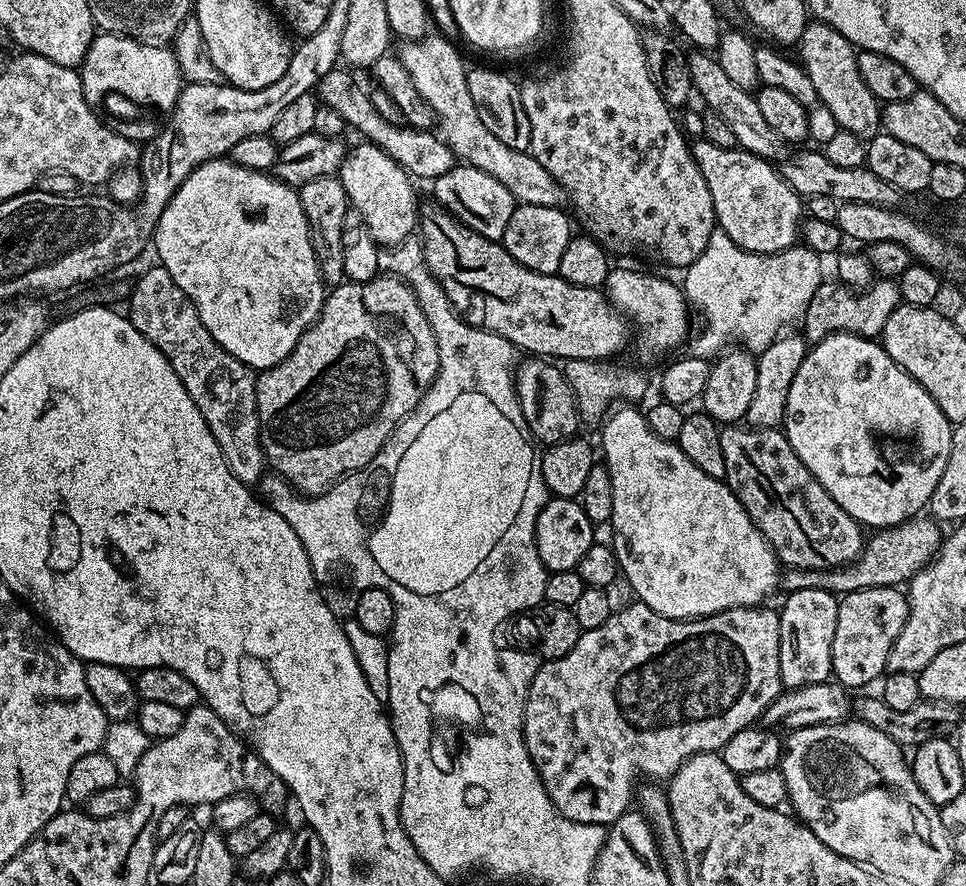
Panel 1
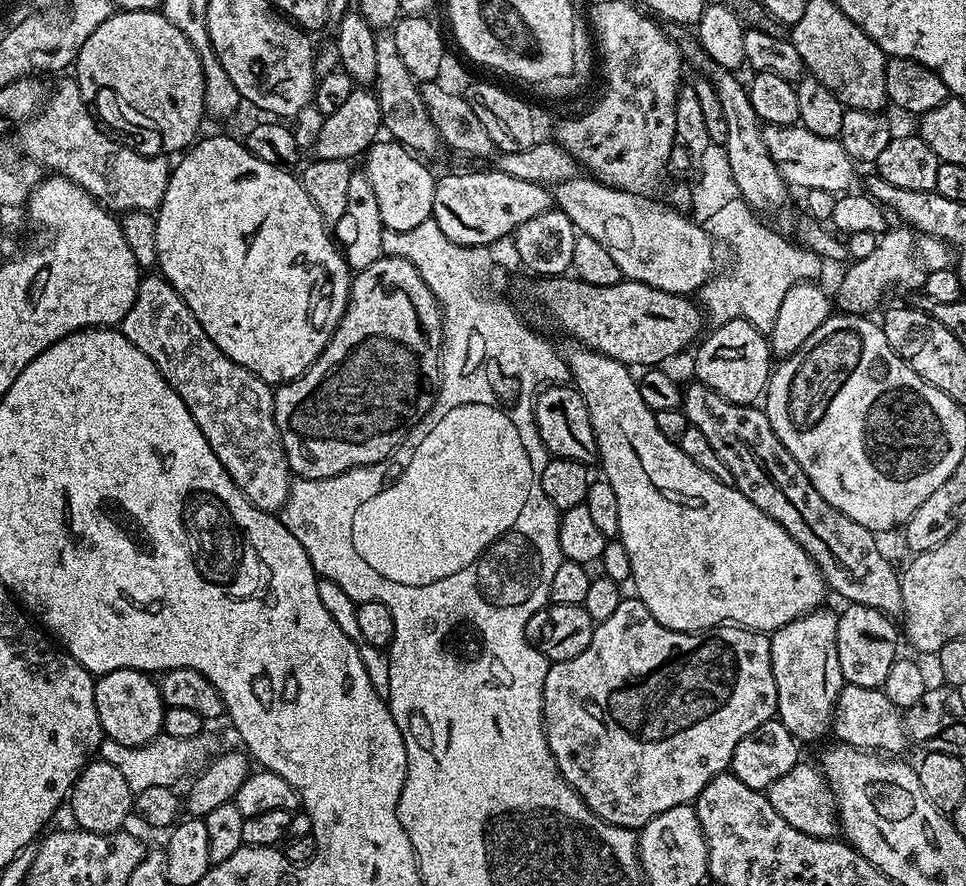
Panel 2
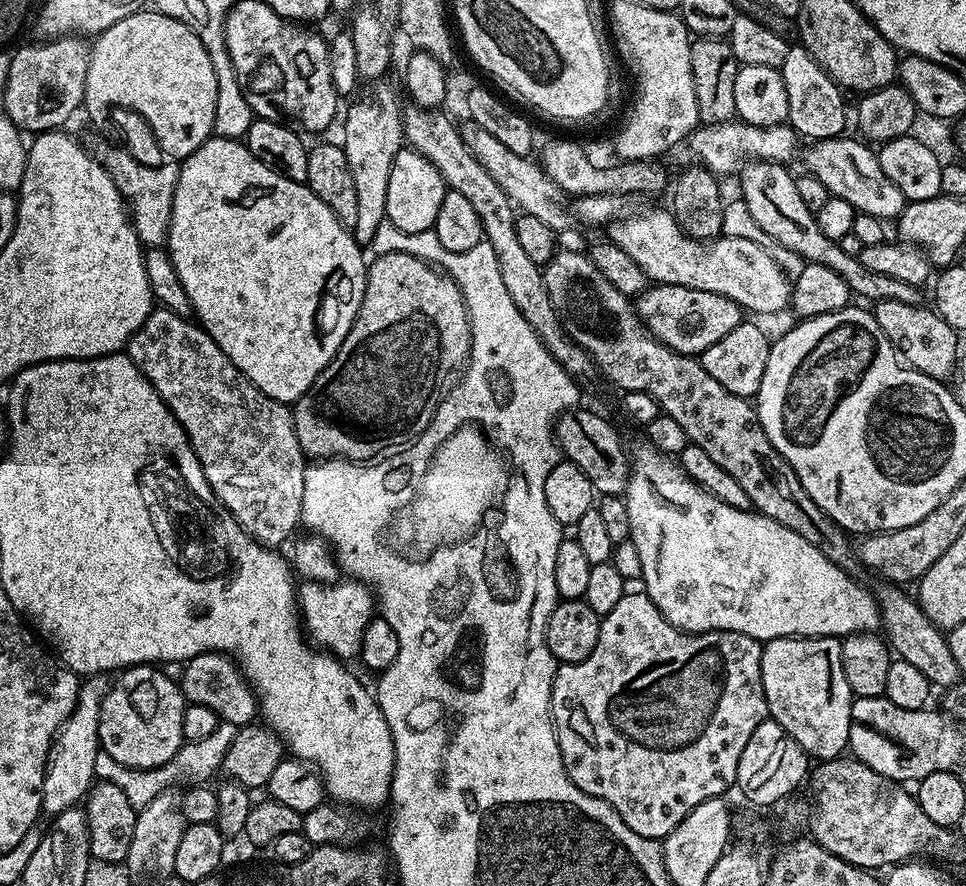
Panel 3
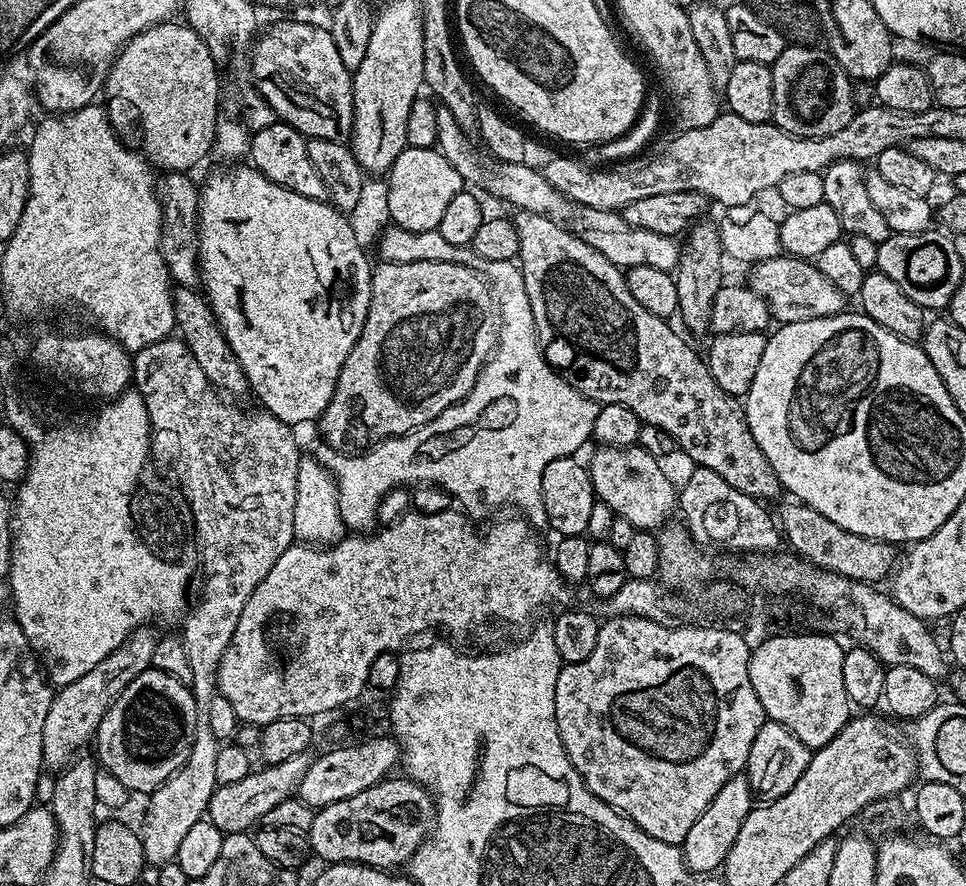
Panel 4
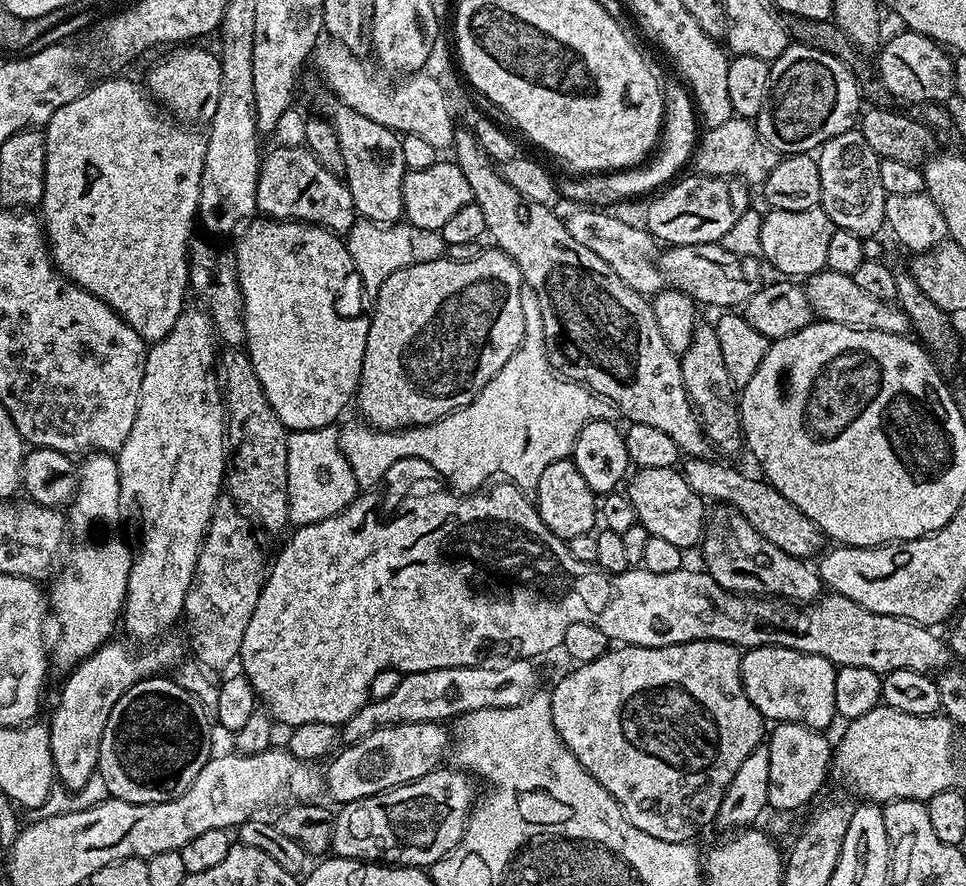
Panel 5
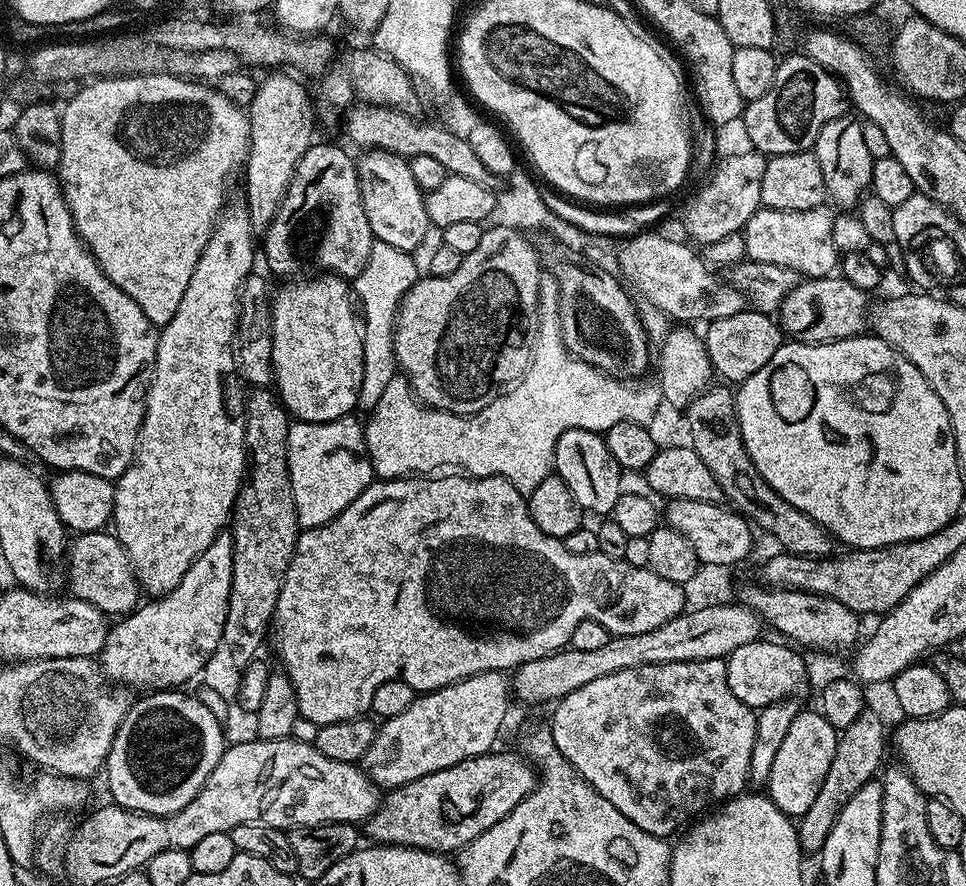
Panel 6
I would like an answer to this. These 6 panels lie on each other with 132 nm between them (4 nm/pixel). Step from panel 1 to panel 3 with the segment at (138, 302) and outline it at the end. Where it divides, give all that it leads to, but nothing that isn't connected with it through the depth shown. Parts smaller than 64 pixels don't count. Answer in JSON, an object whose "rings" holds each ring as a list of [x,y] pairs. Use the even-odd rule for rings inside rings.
{"rings":[[[153,307],[140,329],[128,339],[126,355],[142,370],[142,374],[158,390],[162,402],[184,427],[206,482],[226,510],[241,527],[265,546],[280,546],[295,528],[301,527],[302,486],[306,457],[294,430],[294,418],[289,405],[270,399],[258,390],[226,358],[224,351],[187,316],[174,314],[168,308]]]}

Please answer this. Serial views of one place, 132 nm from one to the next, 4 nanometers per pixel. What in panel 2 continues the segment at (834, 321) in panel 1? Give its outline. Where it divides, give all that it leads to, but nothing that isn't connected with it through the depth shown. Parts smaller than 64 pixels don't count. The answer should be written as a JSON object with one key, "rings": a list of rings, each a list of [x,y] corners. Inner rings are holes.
{"rings":[[[907,226],[899,227],[889,227],[877,239],[871,254],[866,254],[866,258],[861,260],[852,260],[847,265],[849,268],[845,270],[840,285],[837,286],[836,292],[834,291],[834,300],[841,313],[871,313],[871,308],[878,307],[883,302],[884,295],[894,291],[895,288],[900,292],[908,292],[911,288],[923,289],[926,273],[914,251],[916,236],[913,229]]]}

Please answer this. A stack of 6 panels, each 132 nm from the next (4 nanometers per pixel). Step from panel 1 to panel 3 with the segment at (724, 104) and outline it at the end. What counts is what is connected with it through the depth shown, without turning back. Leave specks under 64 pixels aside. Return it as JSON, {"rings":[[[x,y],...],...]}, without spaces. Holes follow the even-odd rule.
{"rings":[[[844,139],[815,141],[811,145],[812,149],[804,156],[804,164],[808,167],[805,169],[811,176],[818,178],[822,186],[826,186],[829,194],[850,202],[857,213],[885,222],[895,221],[906,203],[902,190],[898,190],[898,186],[894,186],[894,182],[890,182],[890,178],[882,174],[879,155],[867,143],[859,139]]]}

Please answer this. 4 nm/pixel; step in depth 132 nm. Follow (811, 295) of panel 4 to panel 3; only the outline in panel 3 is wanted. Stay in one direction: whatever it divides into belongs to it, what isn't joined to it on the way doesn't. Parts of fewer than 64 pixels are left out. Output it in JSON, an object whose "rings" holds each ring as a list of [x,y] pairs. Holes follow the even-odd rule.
{"rings":[[[656,208],[653,212],[641,210],[619,217],[607,225],[607,239],[618,245],[642,270],[649,281],[657,285],[686,286],[694,290],[710,290],[722,294],[741,309],[772,316],[789,307],[792,298],[792,280],[781,270],[778,262],[750,238],[721,235],[715,240],[701,242],[687,236],[678,226],[671,211]]]}

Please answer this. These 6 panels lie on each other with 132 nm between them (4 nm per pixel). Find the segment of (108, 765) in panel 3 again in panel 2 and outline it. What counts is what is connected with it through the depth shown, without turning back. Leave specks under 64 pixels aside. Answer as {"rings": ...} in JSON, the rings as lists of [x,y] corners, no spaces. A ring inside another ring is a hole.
{"rings":[[[161,734],[142,746],[124,746],[122,742],[114,742],[104,738],[100,741],[98,756],[99,759],[110,762],[110,766],[116,767],[126,778],[133,793],[138,793],[142,790],[150,790],[150,786],[166,786],[167,788],[176,786],[176,783],[200,759],[203,761],[213,751],[211,748],[212,740],[208,734],[201,734],[194,738],[170,738]]]}

